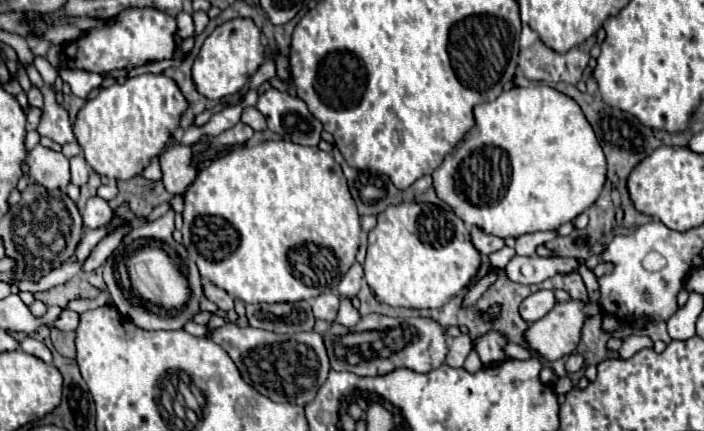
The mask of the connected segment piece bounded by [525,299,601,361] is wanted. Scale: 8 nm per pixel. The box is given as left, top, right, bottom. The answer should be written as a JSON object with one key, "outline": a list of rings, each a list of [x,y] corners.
{"outline":[[[569,299],[565,303],[557,303],[543,319],[529,325],[529,329],[525,333],[527,343],[529,343],[529,347],[533,351],[539,351],[549,361],[571,355],[575,351],[575,347],[579,345],[579,341],[581,341],[581,331],[585,327],[585,321],[589,317],[593,317],[593,315],[599,315],[599,313],[601,313],[601,307],[597,303],[593,303],[593,301]]]}

